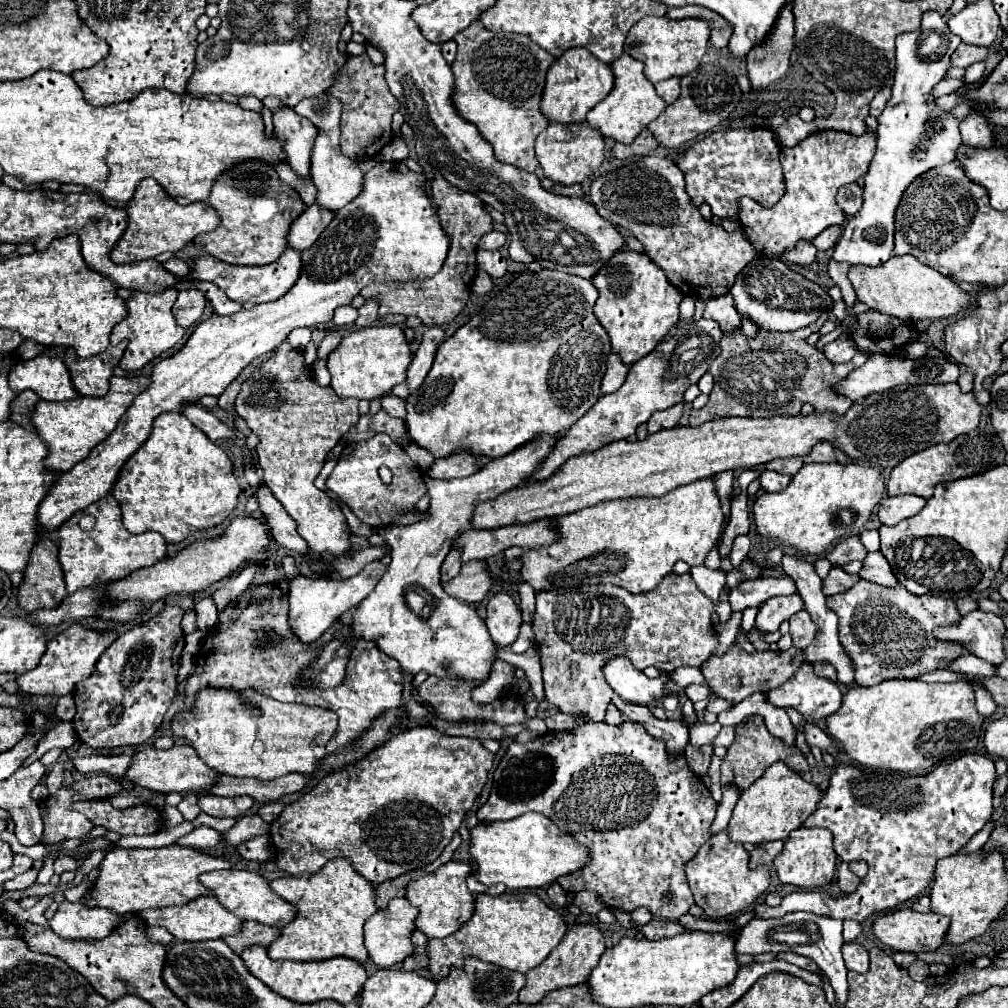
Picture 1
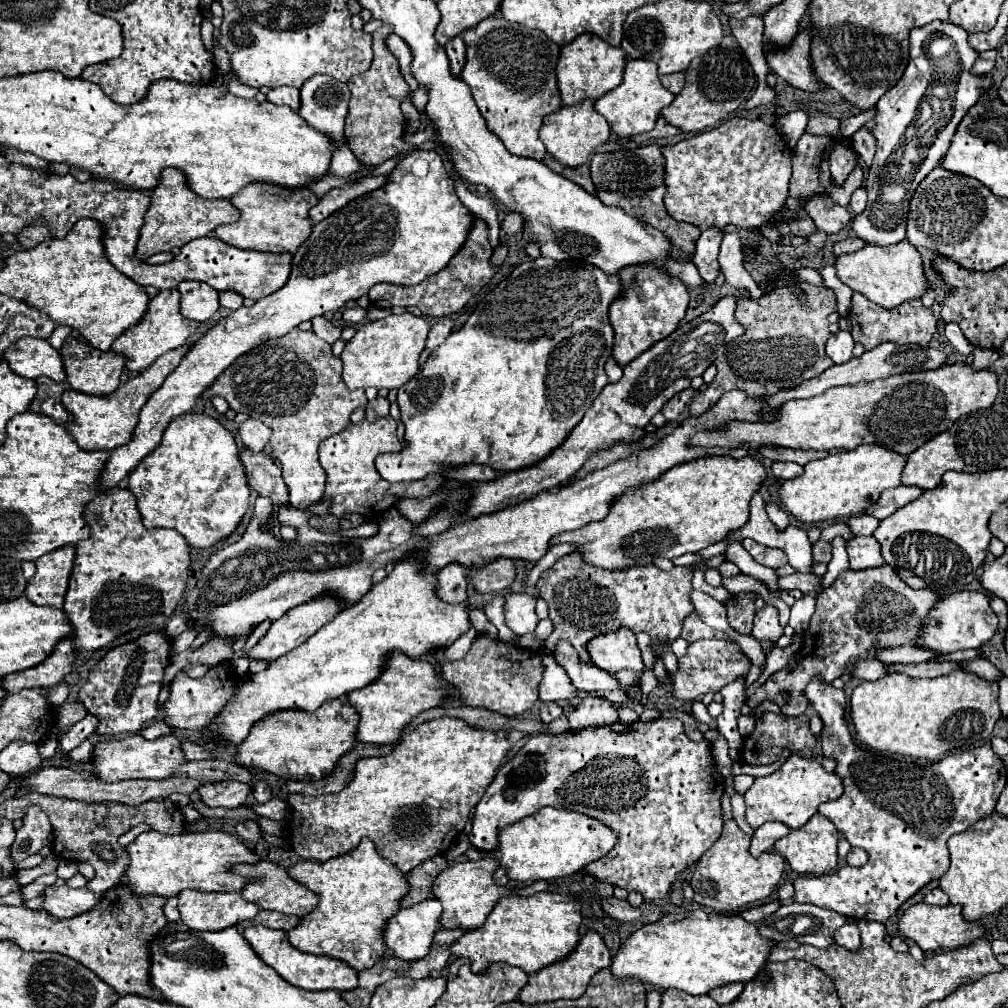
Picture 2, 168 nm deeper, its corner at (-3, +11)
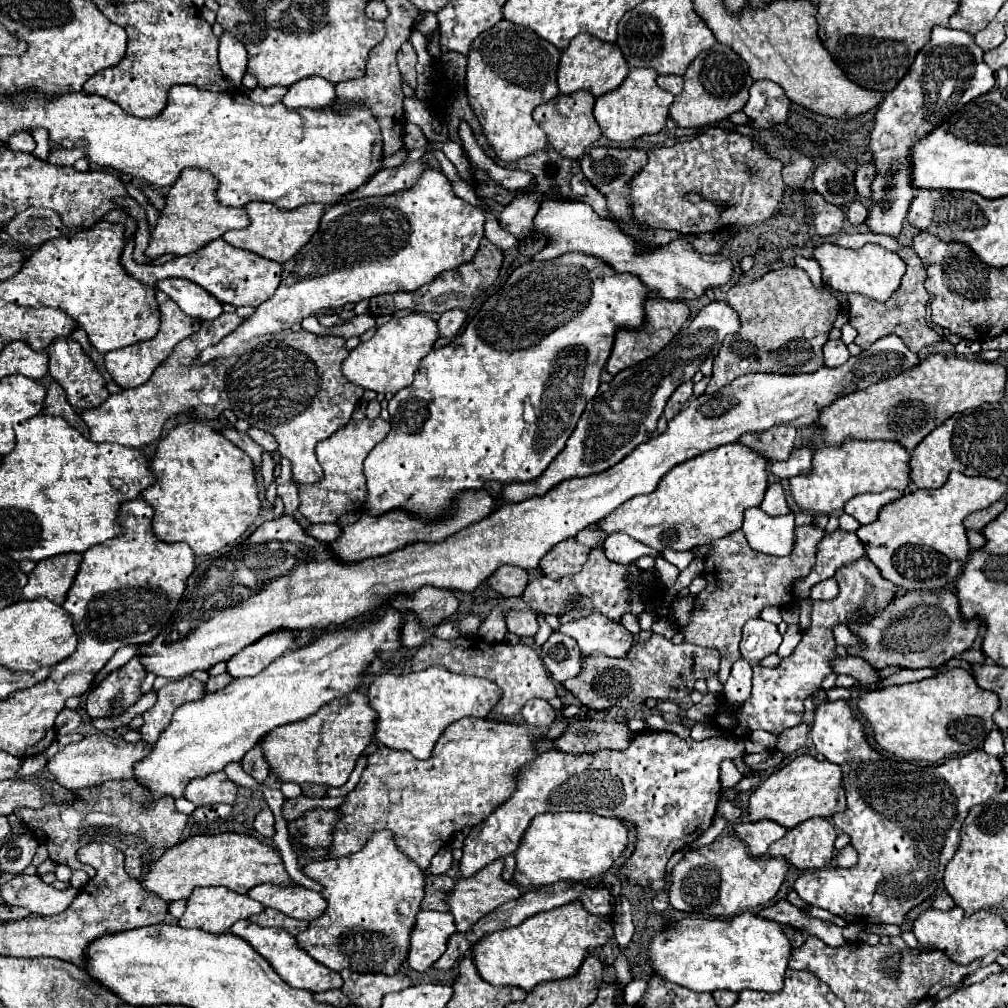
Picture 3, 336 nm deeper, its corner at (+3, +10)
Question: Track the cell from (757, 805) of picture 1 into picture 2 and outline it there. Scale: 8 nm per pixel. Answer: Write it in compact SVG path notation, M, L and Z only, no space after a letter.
M790 755L778 771L766 777L756 777L752 787L744 793L746 821L752 829L758 829L766 821L780 821L786 827L796 829L816 813L820 803L838 799L842 791L842 781L836 773L826 773L824 767L814 759Z

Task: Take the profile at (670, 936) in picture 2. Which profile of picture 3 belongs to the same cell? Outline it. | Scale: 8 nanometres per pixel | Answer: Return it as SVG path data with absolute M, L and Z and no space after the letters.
M740 912L734 920L700 920L686 918L678 926L662 930L650 942L650 964L666 980L694 992L716 990L760 990L780 992L792 944L774 920L760 918L752 912Z

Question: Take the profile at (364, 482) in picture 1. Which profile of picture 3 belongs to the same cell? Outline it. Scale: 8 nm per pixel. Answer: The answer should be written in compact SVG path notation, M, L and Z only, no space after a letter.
M364 418L360 422L352 420L350 424L334 432L334 436L318 444L316 456L324 470L324 476L316 484L308 484L308 486L298 484L298 496L300 496L298 510L312 524L336 524L342 514L362 510L362 504L366 502L366 480L362 476L362 462L366 460L370 450L382 438L386 438L388 432L390 432L390 422L382 418L374 418L374 420Z

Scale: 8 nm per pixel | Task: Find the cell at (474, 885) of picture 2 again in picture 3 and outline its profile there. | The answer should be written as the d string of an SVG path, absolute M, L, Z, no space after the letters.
M496 860L492 864L488 864L486 868L482 868L476 876L472 878L460 878L456 888L448 894L448 906L450 912L454 916L456 928L458 932L468 932L480 918L484 918L486 914L490 914L492 910L496 910L498 906L516 900L520 896L520 890L516 884L510 884L502 878L502 870L504 870L504 860Z

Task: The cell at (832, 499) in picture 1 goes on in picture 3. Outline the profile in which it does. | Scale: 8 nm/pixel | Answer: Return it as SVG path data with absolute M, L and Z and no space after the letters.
M846 440L842 446L822 446L814 454L814 472L794 476L790 480L790 490L796 504L814 514L832 514L838 512L850 498L864 492L884 492L886 488L896 488L900 492L910 484L910 452L894 440Z

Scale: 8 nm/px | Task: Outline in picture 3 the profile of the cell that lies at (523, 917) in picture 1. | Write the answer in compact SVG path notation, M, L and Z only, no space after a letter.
M568 902L564 906L558 906L548 912L540 912L532 918L526 918L518 928L508 928L502 932L492 932L488 938L482 938L480 944L474 946L474 962L482 978L494 986L516 986L524 992L530 992L536 984L550 982L550 980L564 980L578 972L584 958L594 950L602 948L608 942L614 940L614 920L612 914L608 916L596 916L584 910L584 906L578 902Z

